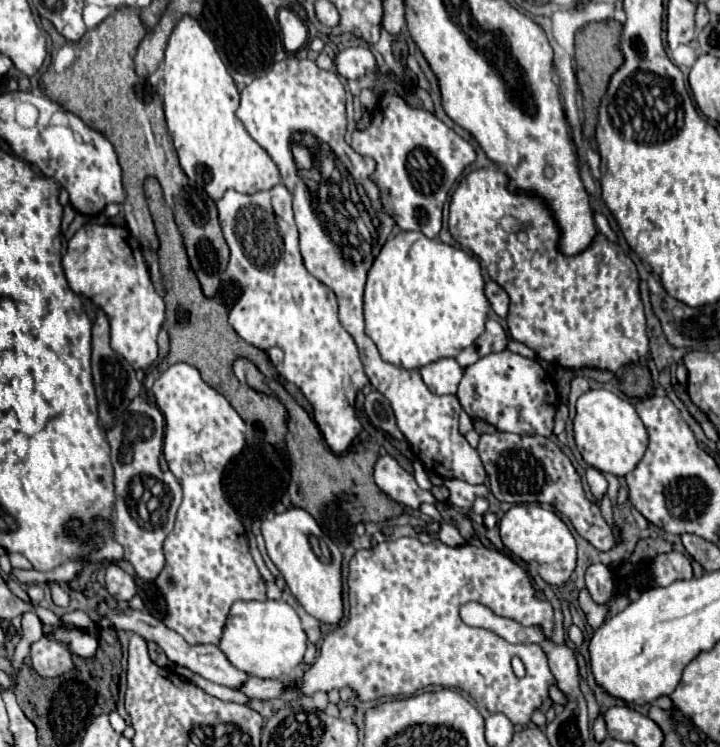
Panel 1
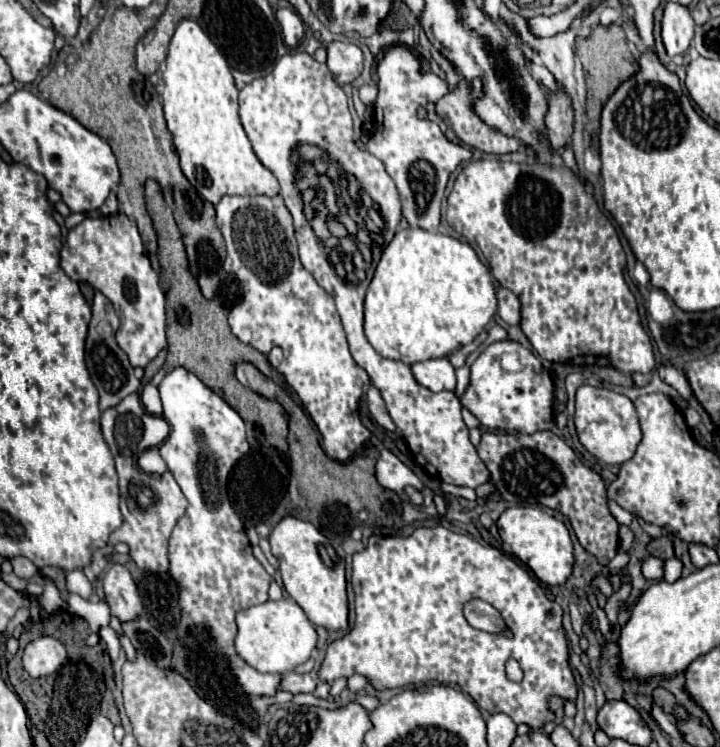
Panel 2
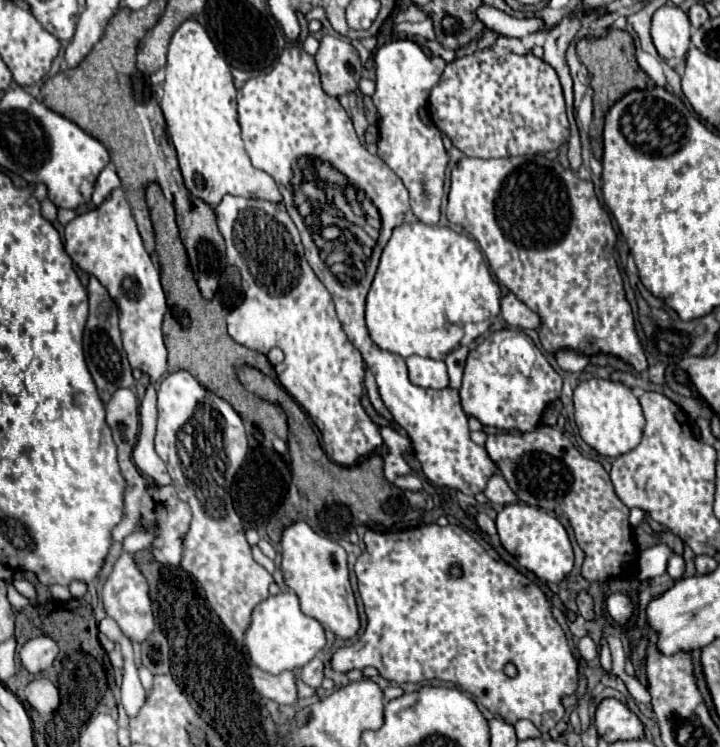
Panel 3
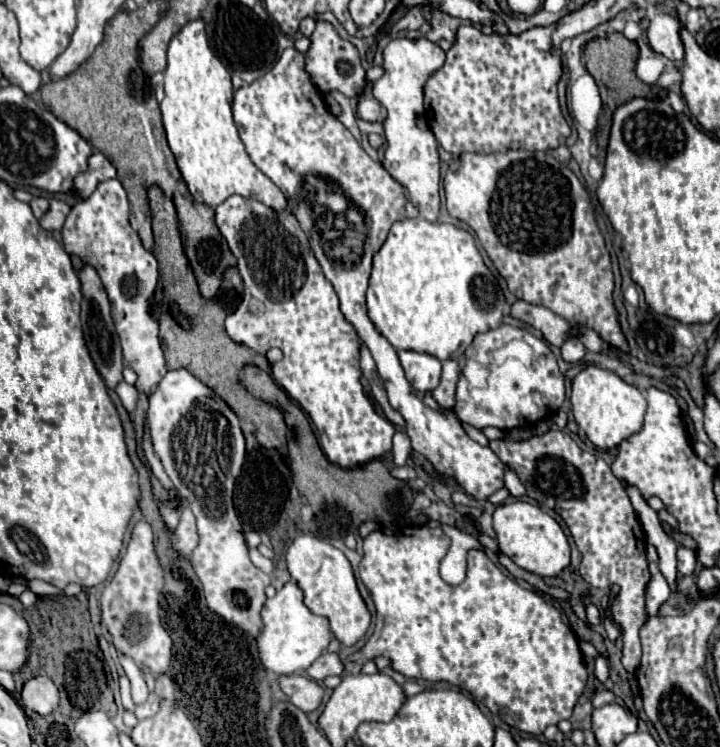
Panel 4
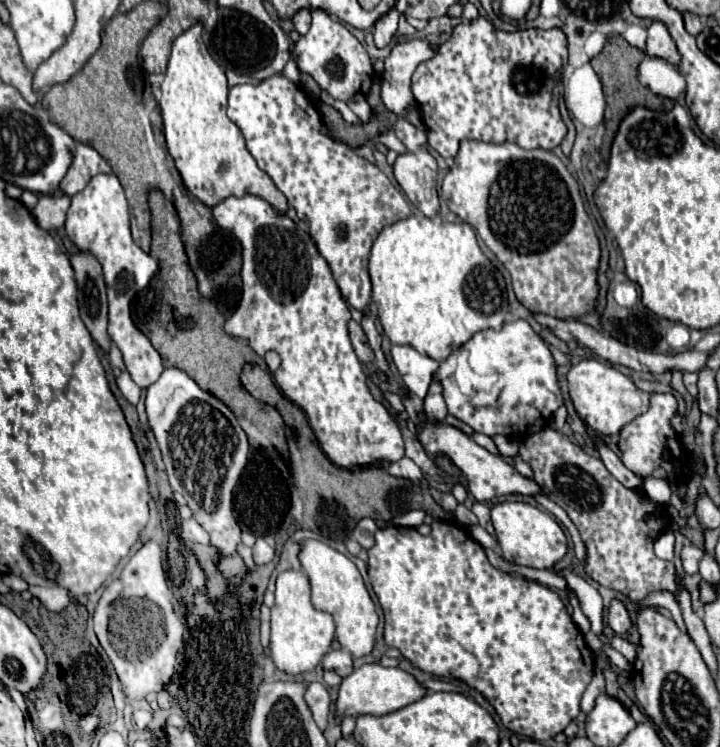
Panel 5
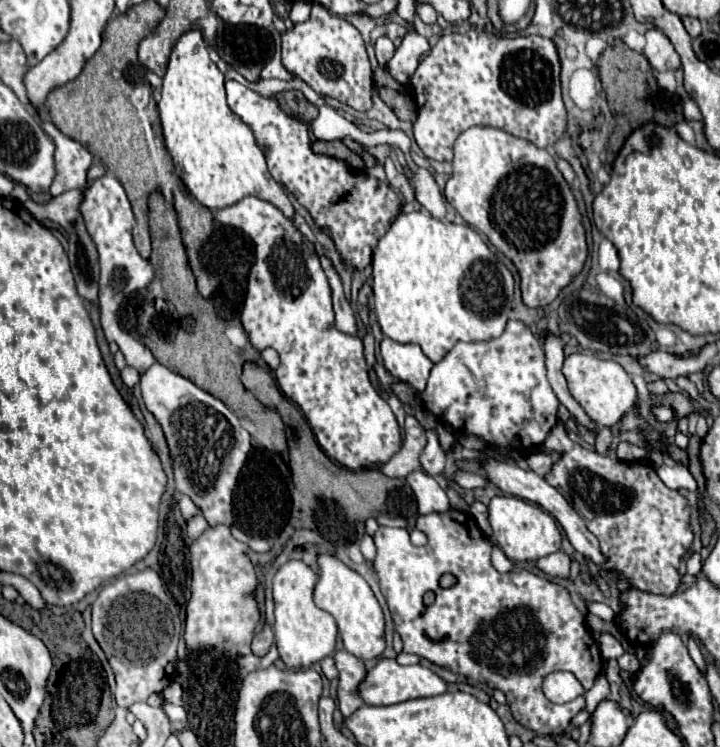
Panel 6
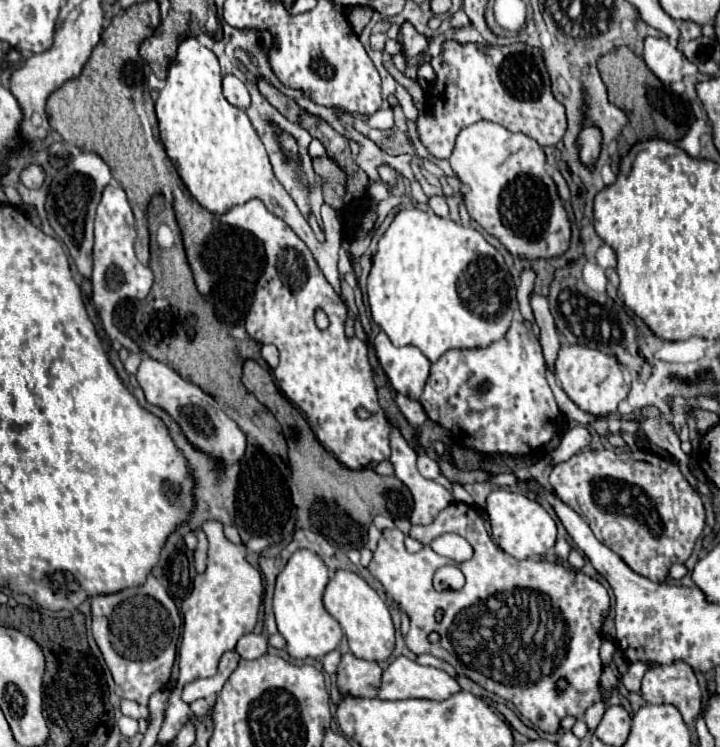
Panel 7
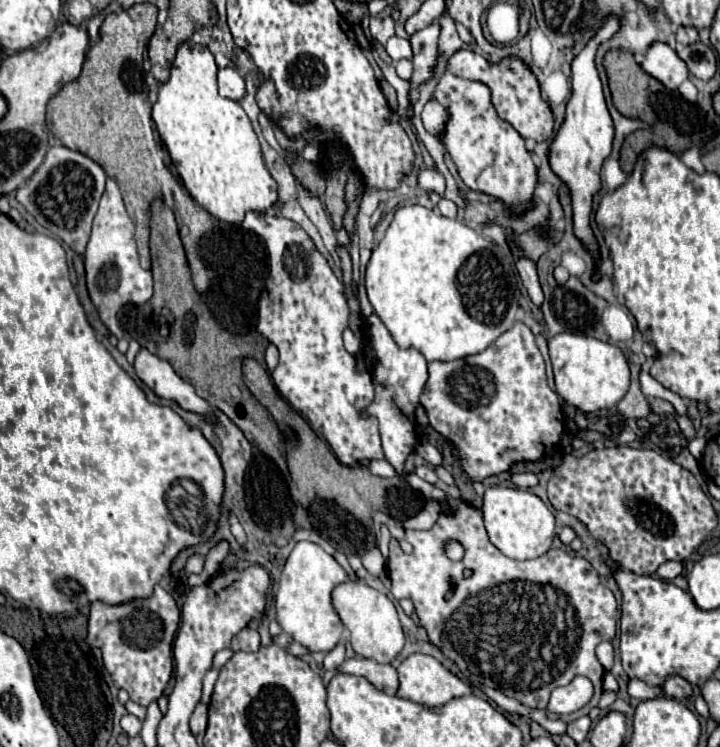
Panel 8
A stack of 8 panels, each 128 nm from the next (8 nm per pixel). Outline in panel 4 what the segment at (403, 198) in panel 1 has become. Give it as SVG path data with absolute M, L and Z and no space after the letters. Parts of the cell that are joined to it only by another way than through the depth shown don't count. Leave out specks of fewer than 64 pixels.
M426 38L392 40L384 48L384 74L372 86L374 98L388 110L388 118L382 124L386 134L386 150L382 164L392 178L396 178L400 184L406 184L410 202L420 210L420 216L428 222L436 222L440 208L440 156L434 134L418 126L414 110L422 110L424 84L434 72L444 66L444 60L444 50Z

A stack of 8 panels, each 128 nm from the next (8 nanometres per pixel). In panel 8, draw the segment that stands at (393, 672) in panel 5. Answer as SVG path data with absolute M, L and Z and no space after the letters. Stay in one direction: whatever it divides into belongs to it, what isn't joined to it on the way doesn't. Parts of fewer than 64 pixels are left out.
M410 654L400 666L398 666L398 690L396 696L398 698L408 698L414 700L418 704L436 708L436 706L444 706L446 702L450 702L452 698L460 698L460 696L468 696L472 692L472 688L460 680L458 676L454 676L450 670L446 670L436 658L426 656L426 654Z

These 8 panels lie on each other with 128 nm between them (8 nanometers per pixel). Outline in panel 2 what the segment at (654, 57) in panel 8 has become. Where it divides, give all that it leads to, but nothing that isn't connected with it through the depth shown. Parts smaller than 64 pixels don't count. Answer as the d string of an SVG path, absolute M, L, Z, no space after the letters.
M668 2L664 6L662 18L662 42L666 46L668 56L686 54L690 42L694 38L694 18L690 10L678 2Z

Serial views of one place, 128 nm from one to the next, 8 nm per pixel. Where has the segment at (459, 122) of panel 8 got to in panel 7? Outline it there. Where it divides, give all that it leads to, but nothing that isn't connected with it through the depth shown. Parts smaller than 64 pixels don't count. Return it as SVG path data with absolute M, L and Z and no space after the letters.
M480 120L458 134L450 166L460 178L460 194L470 218L498 238L512 256L548 260L570 248L568 212L552 176L546 172L546 154L536 140Z

